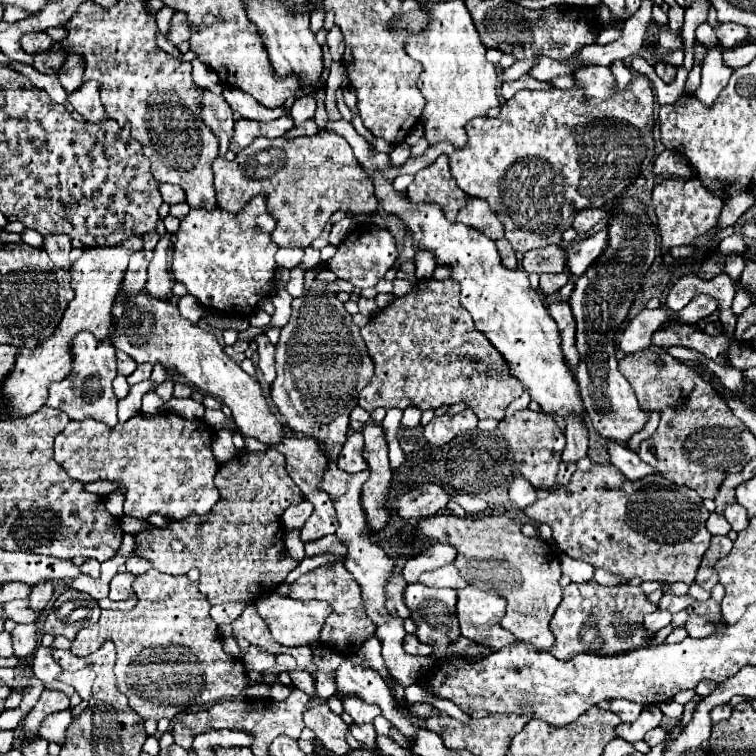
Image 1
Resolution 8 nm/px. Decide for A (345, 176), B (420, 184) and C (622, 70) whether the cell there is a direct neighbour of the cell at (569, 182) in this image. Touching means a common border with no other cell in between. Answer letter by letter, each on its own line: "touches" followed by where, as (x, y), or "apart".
A: touches (351, 149)
B: touches (449, 171)
C: touches (615, 82)

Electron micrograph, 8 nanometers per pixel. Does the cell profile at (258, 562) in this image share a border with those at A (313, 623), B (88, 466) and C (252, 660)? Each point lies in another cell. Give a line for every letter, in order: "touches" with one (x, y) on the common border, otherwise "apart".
A: touches (265, 595)
B: touches (211, 508)
C: apart

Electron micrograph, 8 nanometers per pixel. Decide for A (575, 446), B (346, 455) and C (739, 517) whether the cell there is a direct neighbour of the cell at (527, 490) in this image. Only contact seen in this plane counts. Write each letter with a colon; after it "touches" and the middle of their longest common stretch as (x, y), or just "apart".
A: apart
B: apart
C: apart

